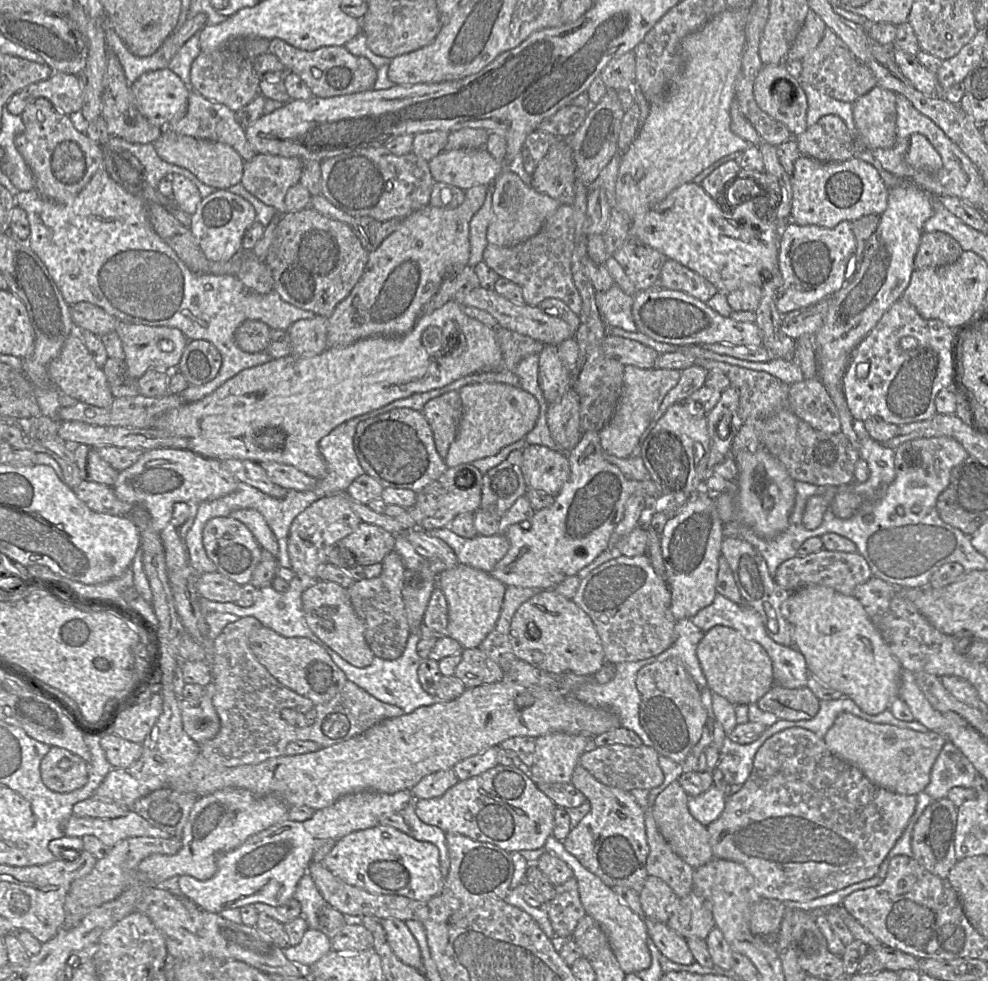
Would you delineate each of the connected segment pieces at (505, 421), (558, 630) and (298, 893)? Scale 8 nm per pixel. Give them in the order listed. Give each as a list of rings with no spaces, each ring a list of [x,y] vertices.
[[[503,383],[471,384],[463,386],[459,394],[462,417],[445,458],[448,468],[497,454],[505,446],[523,439],[534,428],[539,416],[537,399],[520,386]]]
[[[554,589],[542,590],[521,604],[512,618],[509,640],[518,659],[555,676],[565,673],[593,676],[606,663],[602,641],[591,618],[572,599],[565,598]]]
[[[308,873],[299,880],[293,898],[301,905],[300,917],[307,922],[309,928],[318,929],[319,912],[327,903]]]

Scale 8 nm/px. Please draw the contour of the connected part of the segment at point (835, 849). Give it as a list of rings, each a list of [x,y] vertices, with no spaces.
[[[800,727],[782,730],[768,738],[757,750],[751,773],[740,790],[726,796],[720,816],[706,829],[714,858],[743,865],[754,877],[756,891],[762,898],[779,901],[809,901],[877,875],[879,867],[903,834],[916,807],[916,795],[902,795],[873,785],[855,766],[839,759],[827,748],[823,739]]]

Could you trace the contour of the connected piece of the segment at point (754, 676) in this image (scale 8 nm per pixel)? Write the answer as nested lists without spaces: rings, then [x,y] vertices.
[[[716,625],[704,633],[696,656],[707,681],[707,687],[733,705],[756,703],[774,684],[772,662],[757,642],[745,639],[733,628]]]

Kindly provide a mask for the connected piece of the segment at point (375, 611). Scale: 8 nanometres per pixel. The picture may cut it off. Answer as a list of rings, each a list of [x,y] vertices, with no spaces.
[[[395,550],[389,552],[381,564],[382,571],[379,576],[354,581],[348,588],[348,593],[356,614],[363,622],[364,637],[374,655],[385,660],[395,660],[403,654],[410,635],[402,598],[406,568]]]

